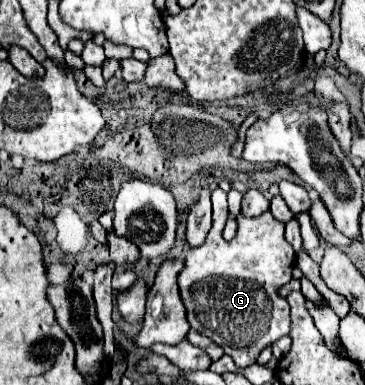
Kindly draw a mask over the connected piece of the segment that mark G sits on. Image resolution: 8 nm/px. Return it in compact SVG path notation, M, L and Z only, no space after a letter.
M212 192L212 228L202 246L188 246L184 268L178 274L178 288L186 306L190 328L216 342L238 368L256 362L262 348L288 334L288 302L278 294L292 280L294 250L284 238L284 224L270 211L258 218L238 216L238 232L226 242L222 230L228 218L226 192Z

